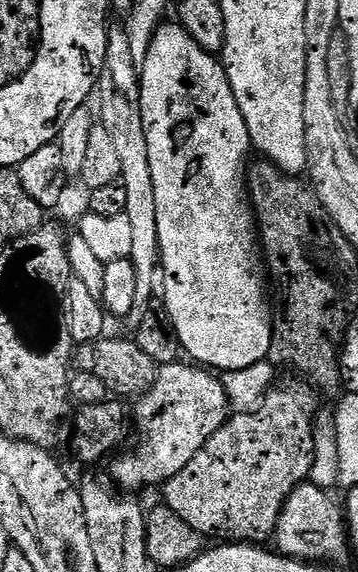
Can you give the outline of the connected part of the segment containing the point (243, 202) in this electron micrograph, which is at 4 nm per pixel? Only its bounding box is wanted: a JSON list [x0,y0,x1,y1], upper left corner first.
[139,22,274,373]

